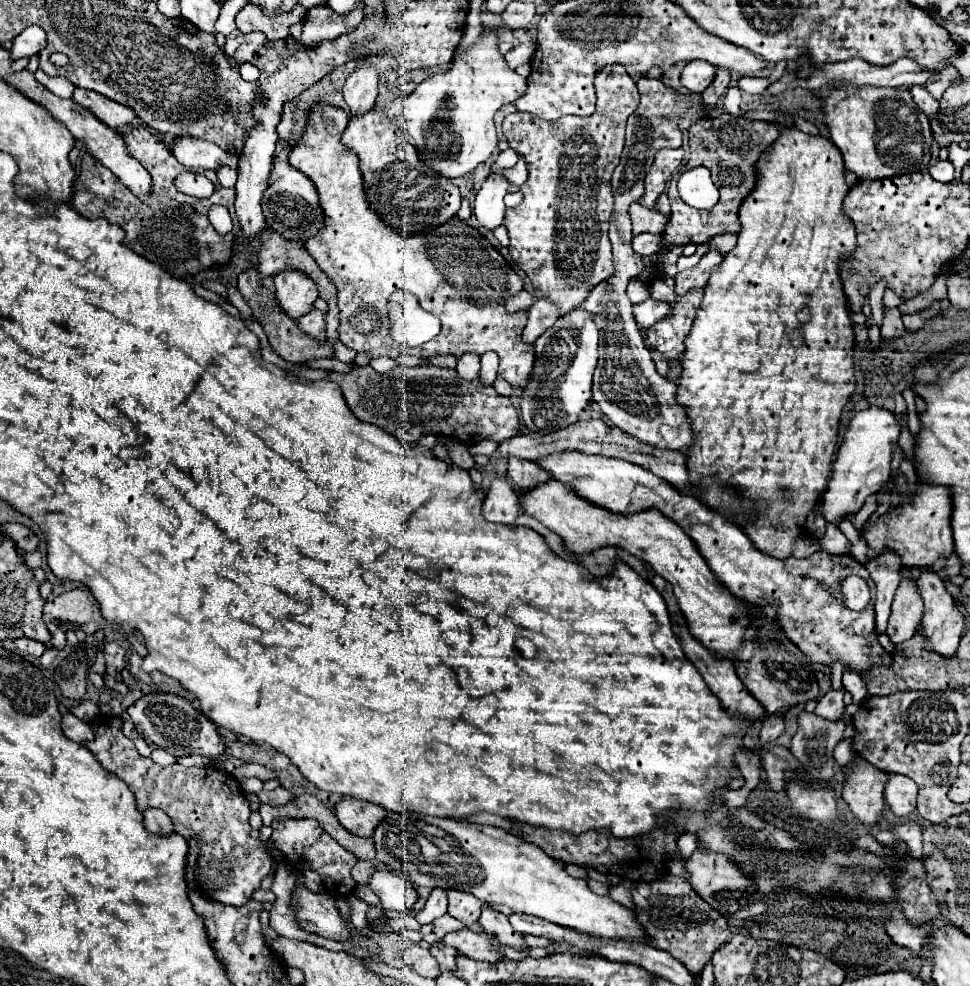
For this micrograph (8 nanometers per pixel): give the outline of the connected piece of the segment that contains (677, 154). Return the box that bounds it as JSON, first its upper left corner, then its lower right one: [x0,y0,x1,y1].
[641,149,683,207]

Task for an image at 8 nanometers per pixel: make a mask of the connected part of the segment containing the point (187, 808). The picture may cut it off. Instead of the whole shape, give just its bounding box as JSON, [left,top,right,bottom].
[87,715,273,905]

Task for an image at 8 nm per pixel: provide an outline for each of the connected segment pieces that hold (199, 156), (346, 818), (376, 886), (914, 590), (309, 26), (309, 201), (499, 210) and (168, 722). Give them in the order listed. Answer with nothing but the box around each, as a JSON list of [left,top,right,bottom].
[[173,139,239,171],[335,797,387,837],[369,869,419,913],[887,579,923,645],[285,5,363,53],[261,151,325,245],[473,169,511,229],[127,693,225,757]]

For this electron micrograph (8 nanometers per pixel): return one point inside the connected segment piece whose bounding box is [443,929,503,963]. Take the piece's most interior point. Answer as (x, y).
(468, 943)

